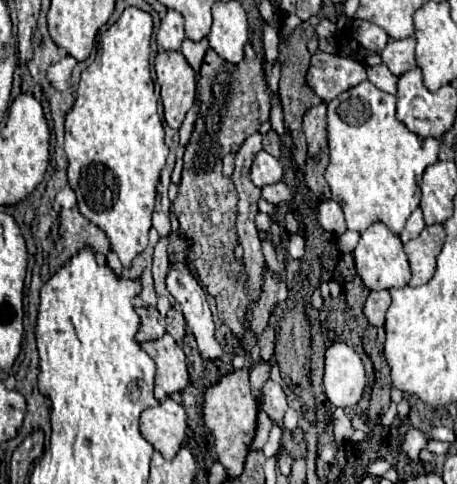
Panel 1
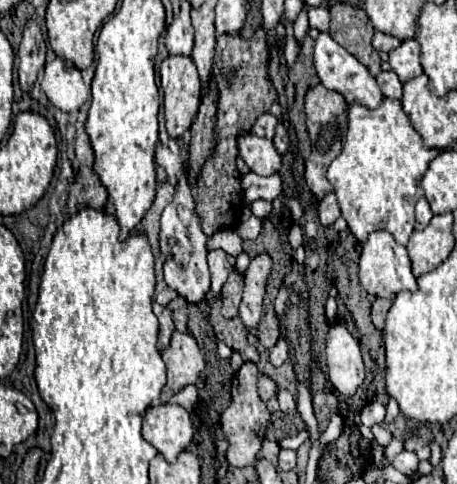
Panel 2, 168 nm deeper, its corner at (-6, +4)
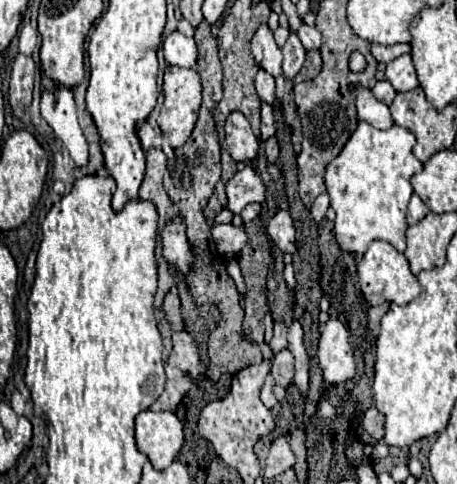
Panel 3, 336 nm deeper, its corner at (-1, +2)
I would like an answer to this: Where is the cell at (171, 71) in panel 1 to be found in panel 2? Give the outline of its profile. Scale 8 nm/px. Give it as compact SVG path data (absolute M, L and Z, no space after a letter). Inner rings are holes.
M170 55L160 67L164 91L164 119L170 137L182 137L198 113L200 77L190 57Z

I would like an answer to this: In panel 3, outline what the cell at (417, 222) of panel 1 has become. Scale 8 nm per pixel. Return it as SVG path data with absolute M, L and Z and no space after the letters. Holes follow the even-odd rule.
M413 193L411 203L409 203L409 209L407 209L407 223L409 225L417 225L417 221L421 221L427 213L429 213L427 205Z

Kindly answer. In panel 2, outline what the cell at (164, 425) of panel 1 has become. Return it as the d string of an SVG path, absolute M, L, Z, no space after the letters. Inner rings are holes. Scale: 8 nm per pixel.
M166 403L150 407L144 415L142 437L156 447L156 451L174 463L178 453L190 445L194 435L191 415L184 407Z

